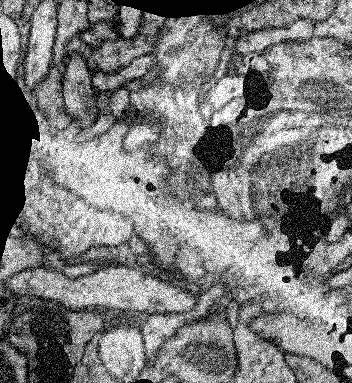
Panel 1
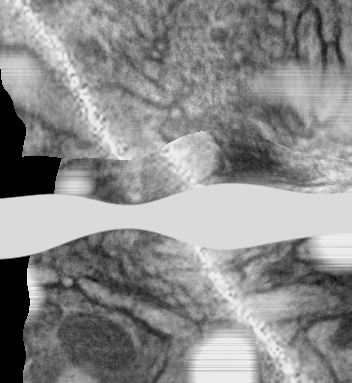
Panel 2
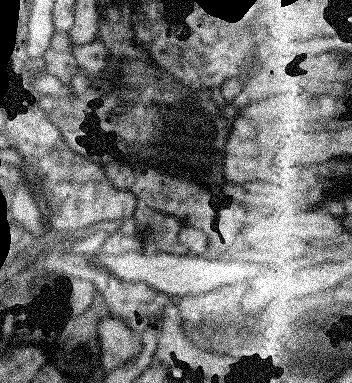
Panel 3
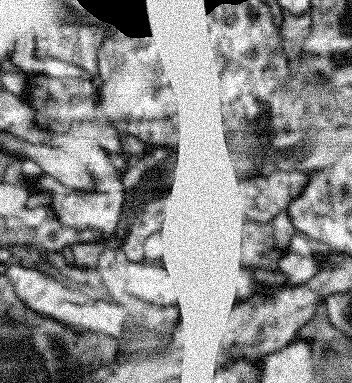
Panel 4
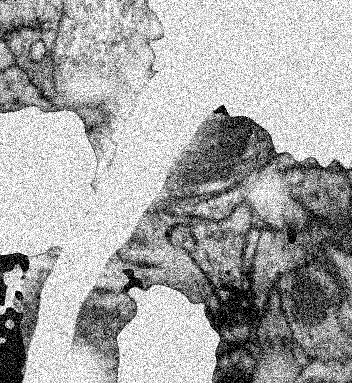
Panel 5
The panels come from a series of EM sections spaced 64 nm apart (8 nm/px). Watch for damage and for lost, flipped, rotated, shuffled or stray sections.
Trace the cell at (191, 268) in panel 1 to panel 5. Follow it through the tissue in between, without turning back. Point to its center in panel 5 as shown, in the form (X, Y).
(180, 235)

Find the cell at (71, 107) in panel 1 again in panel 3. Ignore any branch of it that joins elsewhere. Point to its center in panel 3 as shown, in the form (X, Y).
(85, 15)

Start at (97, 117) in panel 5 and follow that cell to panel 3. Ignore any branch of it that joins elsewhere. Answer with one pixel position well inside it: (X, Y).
(233, 88)

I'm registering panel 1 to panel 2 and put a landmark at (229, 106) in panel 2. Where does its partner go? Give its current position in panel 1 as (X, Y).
(165, 126)

